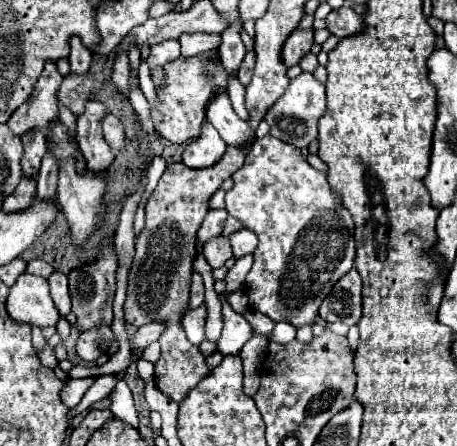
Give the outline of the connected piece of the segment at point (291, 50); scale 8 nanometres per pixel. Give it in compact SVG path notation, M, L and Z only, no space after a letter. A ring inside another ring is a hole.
M309 28L309 30L295 30L287 38L287 42L283 46L283 62L287 66L299 64L299 60L311 50L311 46L313 46L313 34L315 34L313 28Z

